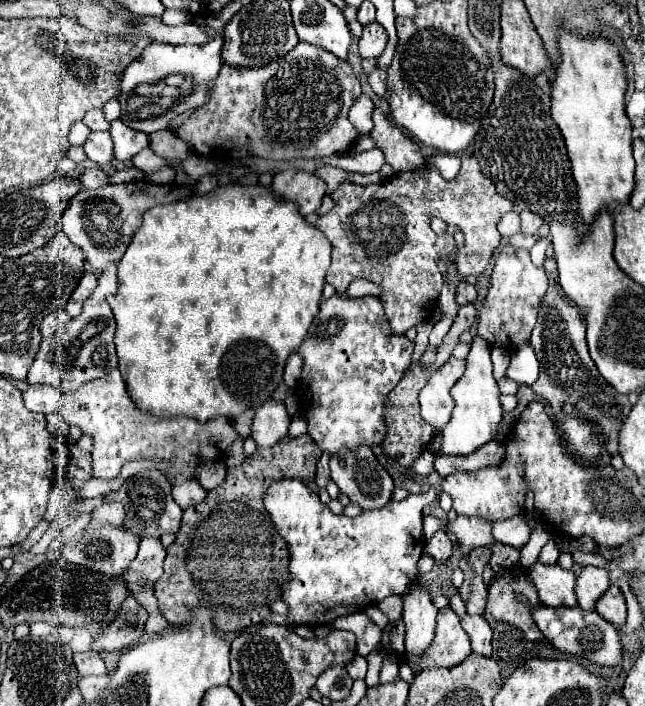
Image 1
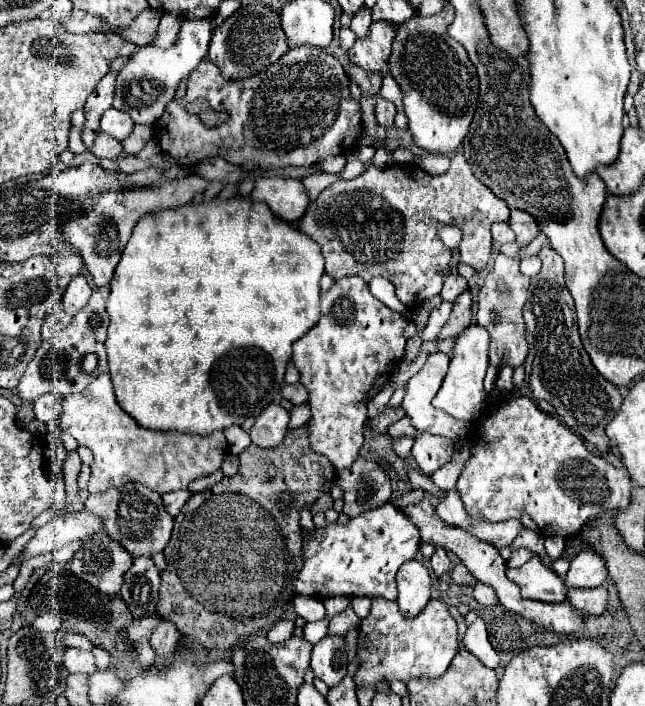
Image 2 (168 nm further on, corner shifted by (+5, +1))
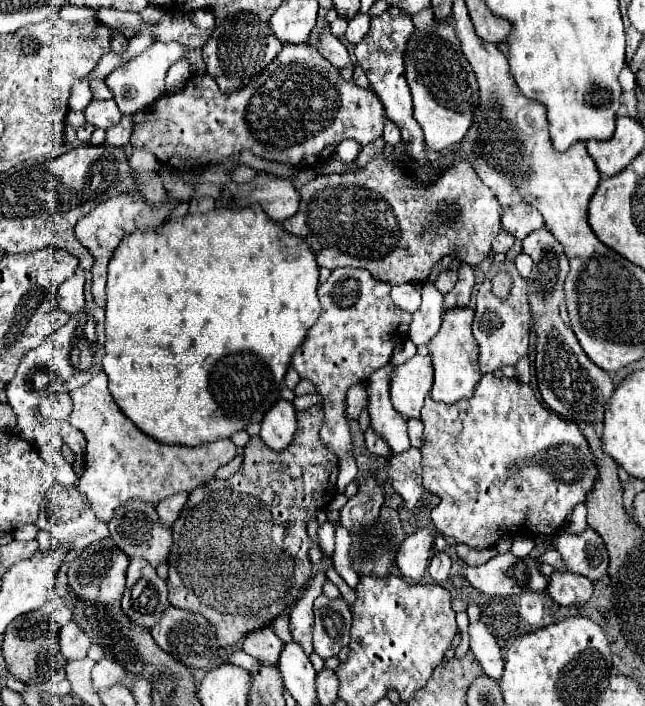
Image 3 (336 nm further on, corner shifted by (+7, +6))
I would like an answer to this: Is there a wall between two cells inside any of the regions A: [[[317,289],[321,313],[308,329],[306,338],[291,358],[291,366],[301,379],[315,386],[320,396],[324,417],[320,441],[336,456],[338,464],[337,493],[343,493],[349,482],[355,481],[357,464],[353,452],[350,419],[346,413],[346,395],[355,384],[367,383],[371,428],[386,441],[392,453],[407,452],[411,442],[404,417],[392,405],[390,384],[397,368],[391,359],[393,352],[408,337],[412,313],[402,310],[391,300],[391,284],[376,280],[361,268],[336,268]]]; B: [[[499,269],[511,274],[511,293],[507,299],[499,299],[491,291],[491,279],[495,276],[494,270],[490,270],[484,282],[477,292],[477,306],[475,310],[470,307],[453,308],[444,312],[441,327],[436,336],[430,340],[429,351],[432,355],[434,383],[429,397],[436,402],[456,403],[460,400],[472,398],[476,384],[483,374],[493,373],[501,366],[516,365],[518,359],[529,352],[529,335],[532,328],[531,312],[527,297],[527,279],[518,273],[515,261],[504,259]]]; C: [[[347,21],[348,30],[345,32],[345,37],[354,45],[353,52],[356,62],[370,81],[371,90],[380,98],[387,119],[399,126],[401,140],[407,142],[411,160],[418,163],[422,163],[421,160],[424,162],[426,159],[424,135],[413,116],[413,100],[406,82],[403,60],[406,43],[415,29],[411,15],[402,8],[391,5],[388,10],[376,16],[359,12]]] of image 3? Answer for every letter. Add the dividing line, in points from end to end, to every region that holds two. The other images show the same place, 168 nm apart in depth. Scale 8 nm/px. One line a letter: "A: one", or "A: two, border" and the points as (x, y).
A: two, border (391, 361), (373, 372), (366, 381)
B: two, border (475, 310), (471, 329), (472, 335), (477, 342), (477, 363), (478, 369), (482, 374)
C: two, border (371, 16), (366, 34), (354, 45)

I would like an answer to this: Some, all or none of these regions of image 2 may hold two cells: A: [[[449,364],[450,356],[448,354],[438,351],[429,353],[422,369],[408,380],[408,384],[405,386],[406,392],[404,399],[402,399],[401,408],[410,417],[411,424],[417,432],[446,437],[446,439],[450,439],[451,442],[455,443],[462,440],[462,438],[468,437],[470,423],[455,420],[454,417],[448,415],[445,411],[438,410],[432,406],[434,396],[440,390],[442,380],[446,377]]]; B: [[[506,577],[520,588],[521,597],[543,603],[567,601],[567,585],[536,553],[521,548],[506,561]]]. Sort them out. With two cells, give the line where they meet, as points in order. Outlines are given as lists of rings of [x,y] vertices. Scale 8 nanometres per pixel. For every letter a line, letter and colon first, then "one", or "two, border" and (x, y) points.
A: one
B: two, border (535, 556), (517, 567), (507, 567)

